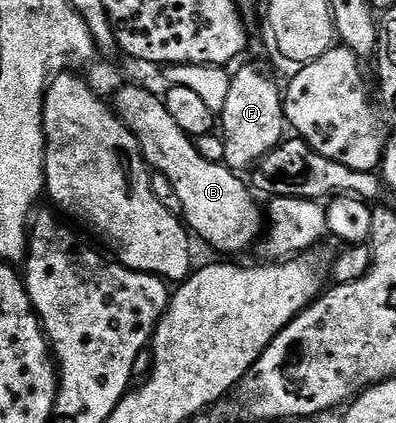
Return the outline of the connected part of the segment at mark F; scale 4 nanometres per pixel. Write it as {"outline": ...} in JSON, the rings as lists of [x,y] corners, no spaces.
{"outline":[[[243,66],[231,74],[229,97],[221,111],[221,137],[225,140],[225,165],[230,170],[244,172],[258,167],[259,161],[284,141],[283,94],[269,75],[255,66]]]}

